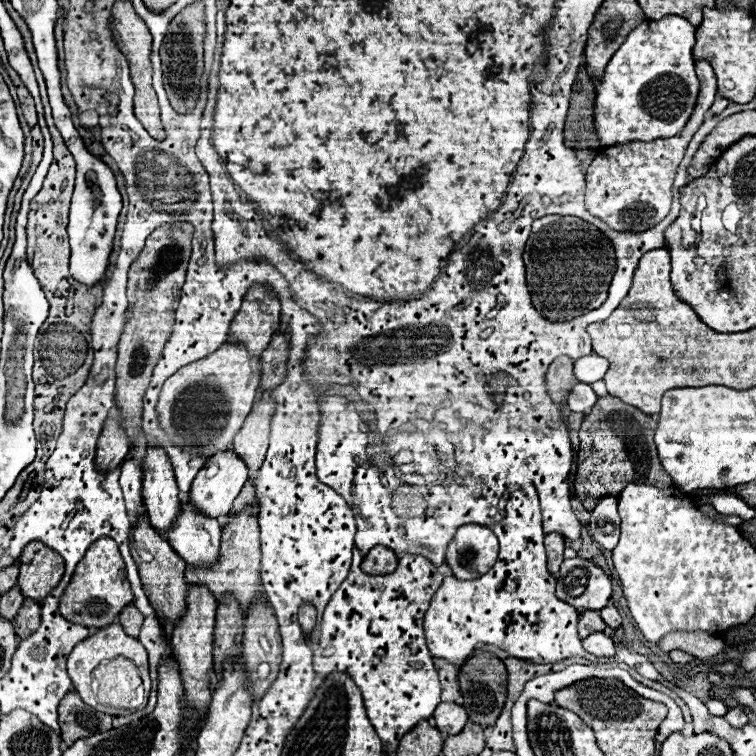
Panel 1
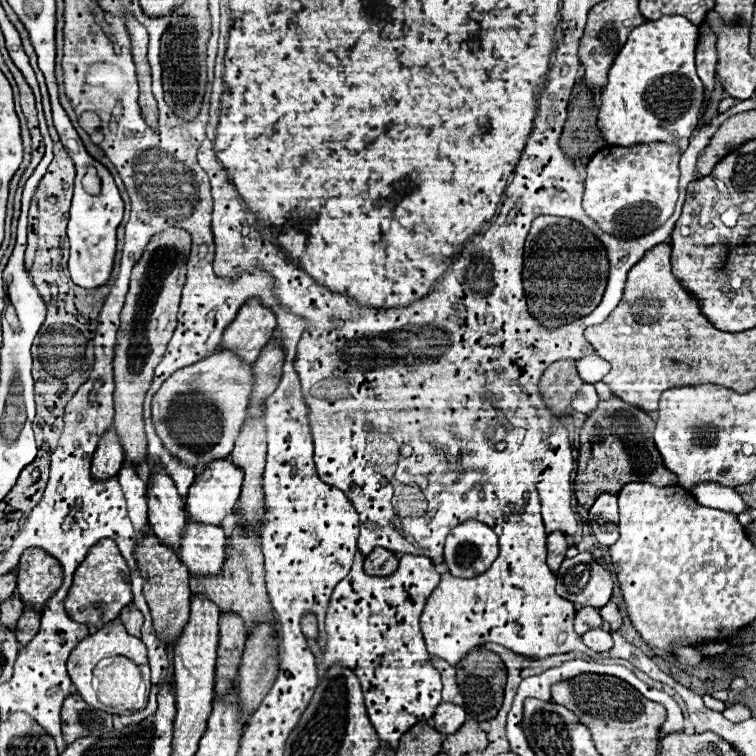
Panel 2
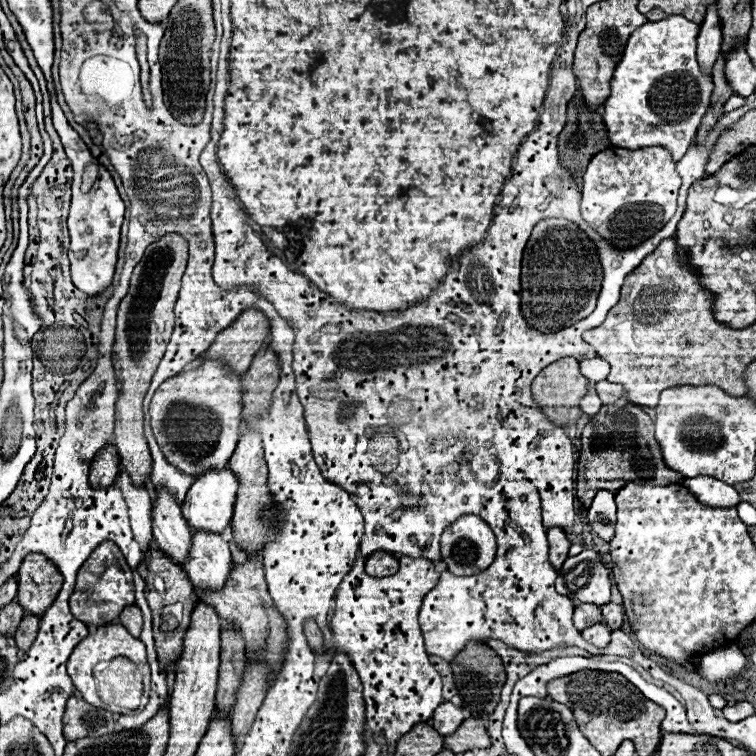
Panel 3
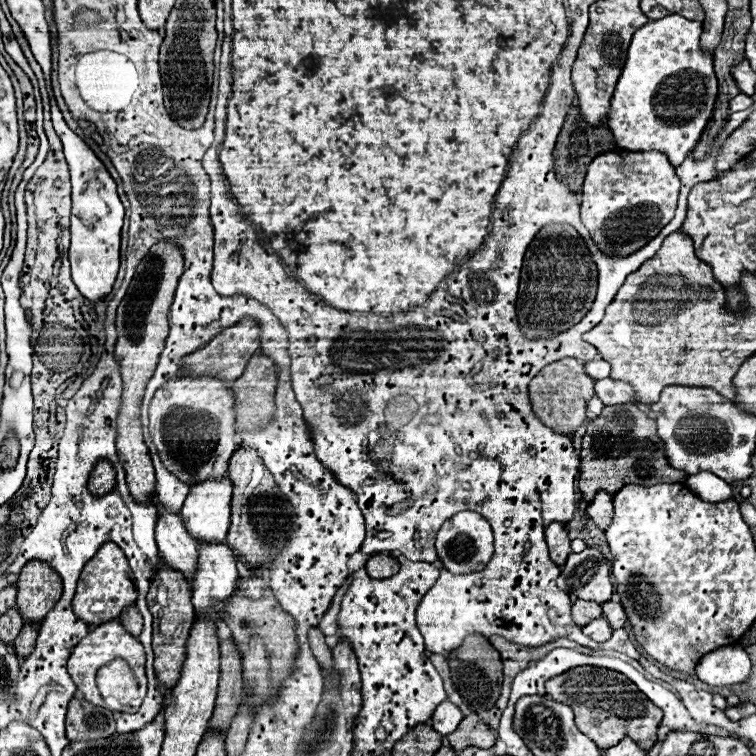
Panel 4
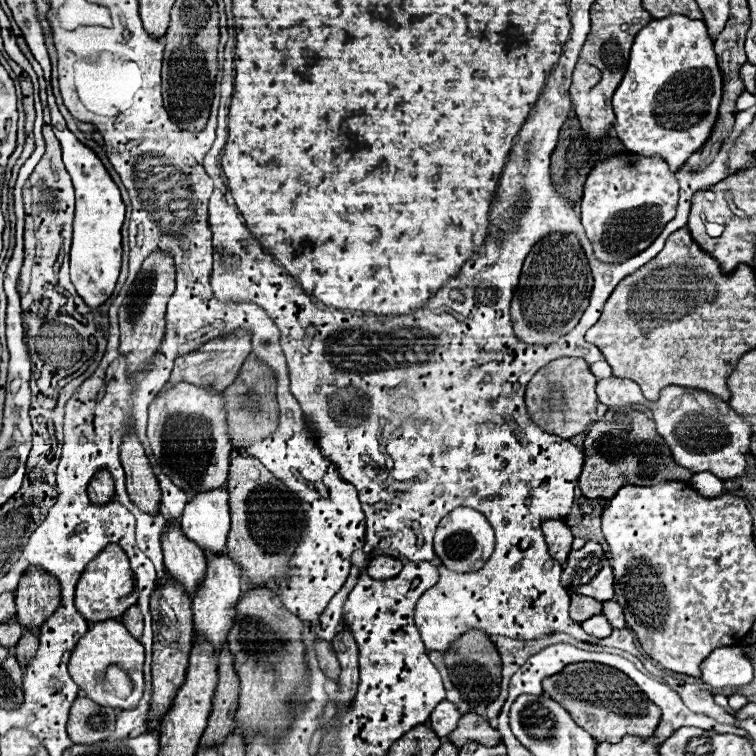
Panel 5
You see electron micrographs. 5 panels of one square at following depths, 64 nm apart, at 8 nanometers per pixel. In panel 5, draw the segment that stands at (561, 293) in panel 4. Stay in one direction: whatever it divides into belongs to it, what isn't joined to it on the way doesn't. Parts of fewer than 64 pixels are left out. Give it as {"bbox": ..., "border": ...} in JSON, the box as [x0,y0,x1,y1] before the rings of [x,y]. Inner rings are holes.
{"bbox":[510,234,592,344],"border":[[[552,234],[548,240],[542,238],[524,260],[520,284],[510,304],[510,318],[512,318],[512,328],[514,328],[516,338],[528,344],[556,342],[560,336],[568,334],[568,330],[572,330],[578,324],[582,312],[588,306],[590,292],[592,292],[592,272],[590,272],[588,260],[582,252],[578,238],[574,234]]]}

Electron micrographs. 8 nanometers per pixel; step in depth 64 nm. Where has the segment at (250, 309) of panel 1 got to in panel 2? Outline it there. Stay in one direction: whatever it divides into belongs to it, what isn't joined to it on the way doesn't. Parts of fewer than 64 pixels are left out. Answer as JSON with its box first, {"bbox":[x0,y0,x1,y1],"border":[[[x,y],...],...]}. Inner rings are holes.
{"bbox":[218,300,276,364],"border":[[[248,300],[238,318],[224,330],[218,352],[230,350],[244,364],[254,364],[260,350],[268,344],[276,328],[274,314],[260,304],[260,300]]]}

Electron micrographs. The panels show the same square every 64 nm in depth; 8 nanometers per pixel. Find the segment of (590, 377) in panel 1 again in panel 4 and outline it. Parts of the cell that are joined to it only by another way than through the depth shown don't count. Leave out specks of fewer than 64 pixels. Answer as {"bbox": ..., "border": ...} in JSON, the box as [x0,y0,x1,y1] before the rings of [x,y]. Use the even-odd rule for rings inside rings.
{"bbox":[584,360,610,380],"border":[[[592,360],[592,362],[588,362],[588,364],[584,366],[584,370],[586,370],[586,374],[592,376],[594,380],[602,380],[602,378],[608,378],[608,376],[610,376],[610,366],[608,366],[608,362],[604,362],[604,360]]]}

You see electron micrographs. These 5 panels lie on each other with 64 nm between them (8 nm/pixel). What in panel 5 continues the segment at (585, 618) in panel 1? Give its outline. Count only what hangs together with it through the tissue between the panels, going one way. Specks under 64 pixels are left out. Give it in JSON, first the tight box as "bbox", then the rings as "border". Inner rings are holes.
{"bbox":[570,594,602,622],"border":[[[572,594],[572,604],[570,604],[570,618],[574,622],[584,622],[584,618],[590,618],[592,614],[602,612],[602,602],[582,596],[582,594]]]}

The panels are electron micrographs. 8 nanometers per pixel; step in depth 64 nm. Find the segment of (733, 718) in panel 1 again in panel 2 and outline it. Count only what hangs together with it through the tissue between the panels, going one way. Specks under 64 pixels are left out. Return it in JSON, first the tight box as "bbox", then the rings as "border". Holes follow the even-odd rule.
{"bbox":[722,704,752,722],"border":[[[734,704],[734,706],[728,706],[724,712],[722,712],[730,722],[744,722],[752,716],[750,708],[744,706],[744,704]]]}

